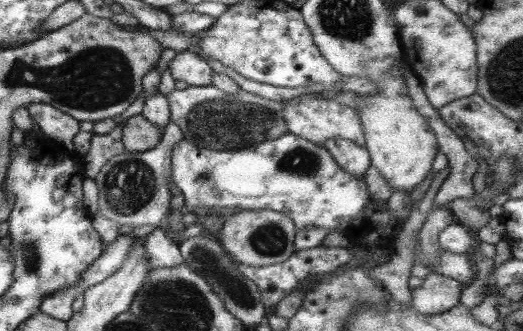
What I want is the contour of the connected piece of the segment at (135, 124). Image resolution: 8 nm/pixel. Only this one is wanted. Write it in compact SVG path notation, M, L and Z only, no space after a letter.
M138 114L128 117L123 123L121 141L124 149L142 152L156 146L162 134L163 129Z

